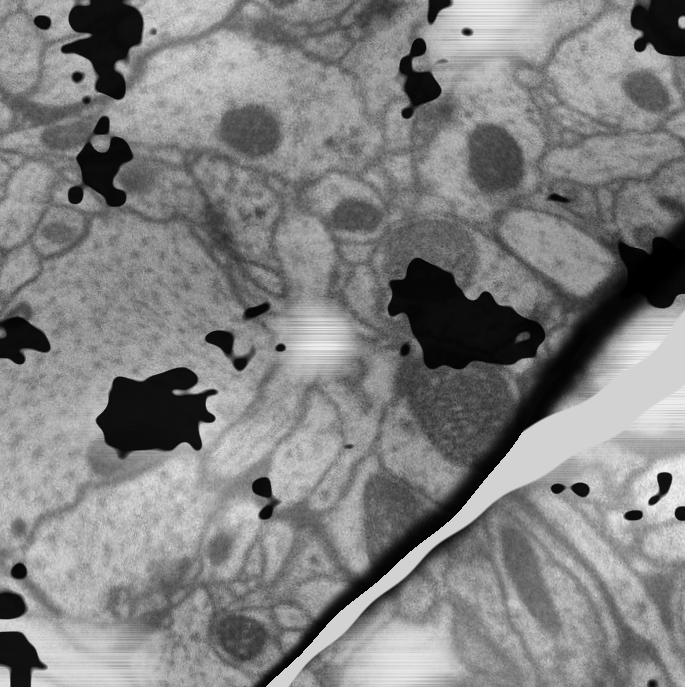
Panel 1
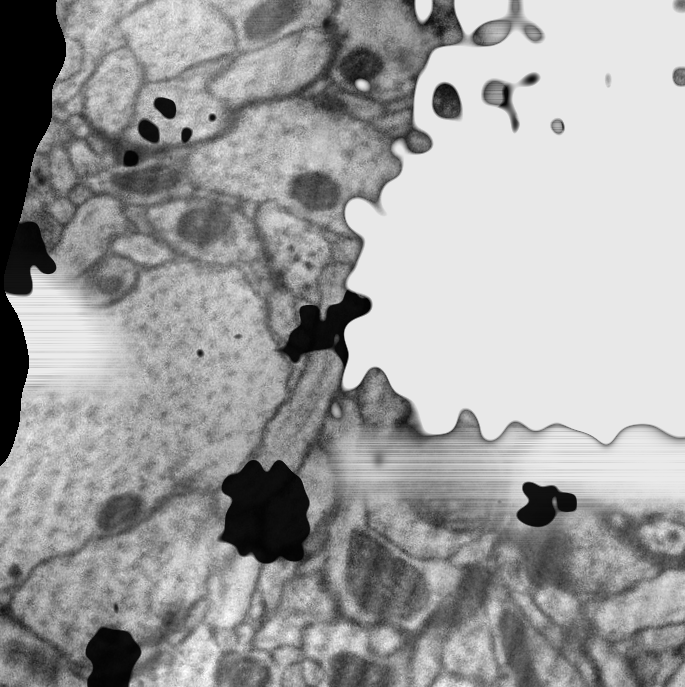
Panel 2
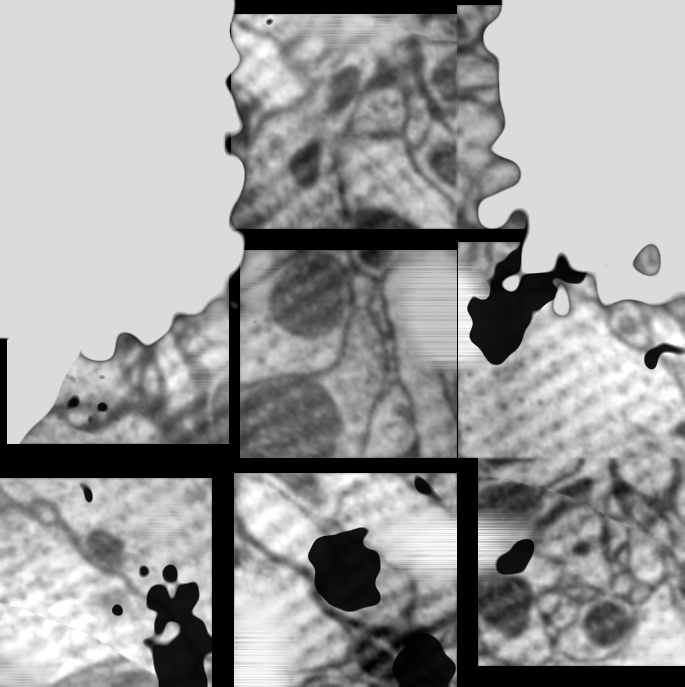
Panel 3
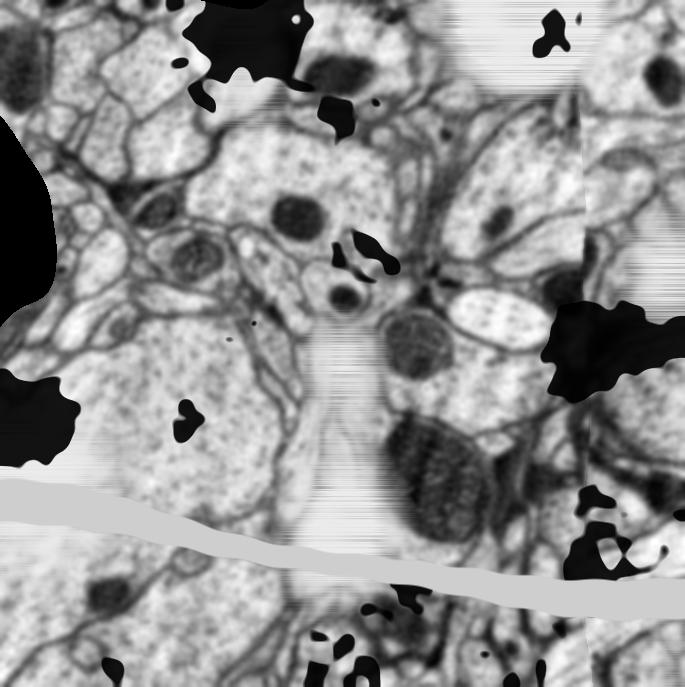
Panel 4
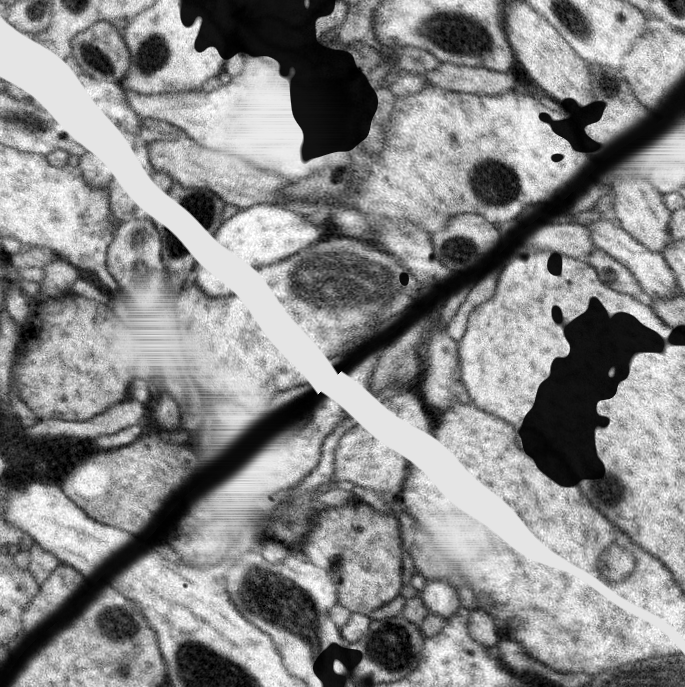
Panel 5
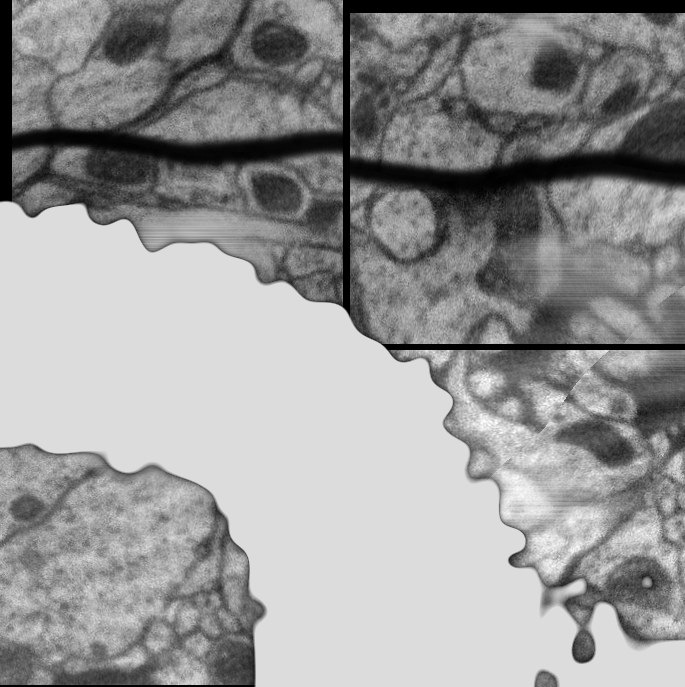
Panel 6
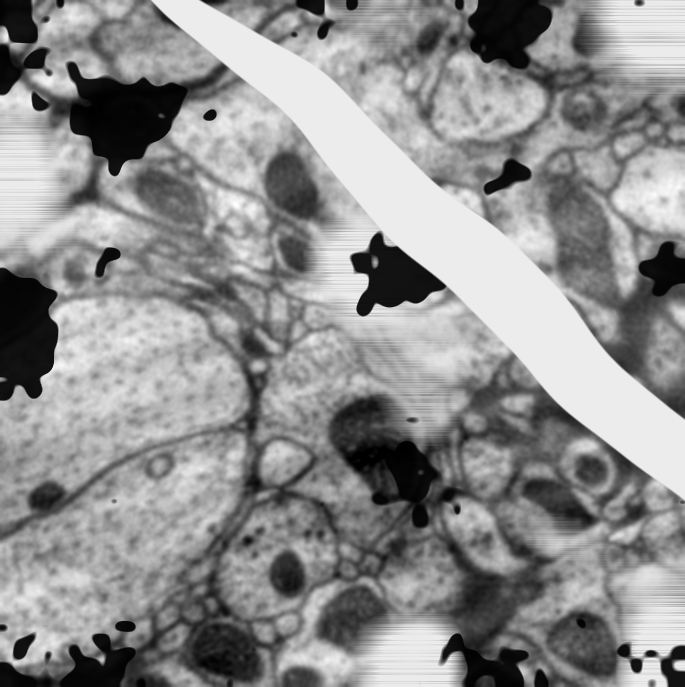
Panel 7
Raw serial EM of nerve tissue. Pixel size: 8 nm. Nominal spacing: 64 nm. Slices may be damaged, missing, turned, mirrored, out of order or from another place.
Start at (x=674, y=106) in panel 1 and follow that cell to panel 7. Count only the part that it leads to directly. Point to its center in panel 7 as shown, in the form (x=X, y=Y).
(x=560, y=37)

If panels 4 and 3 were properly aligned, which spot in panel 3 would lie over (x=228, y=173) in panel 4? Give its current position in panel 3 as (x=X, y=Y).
(x=295, y=614)

